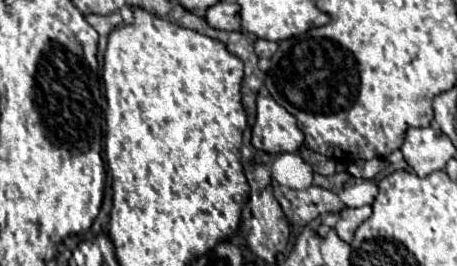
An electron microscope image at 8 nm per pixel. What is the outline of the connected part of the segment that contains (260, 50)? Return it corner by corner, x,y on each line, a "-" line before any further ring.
257,39
255,41
255,53
259,57
265,57
265,59
271,59
271,55
277,51
277,43
275,41
267,41
267,39

